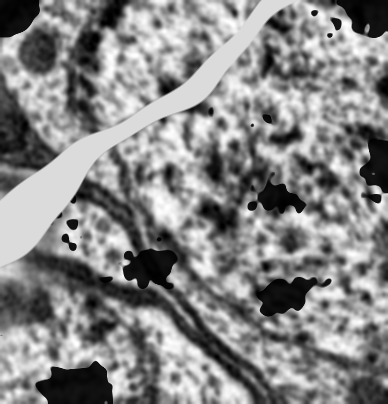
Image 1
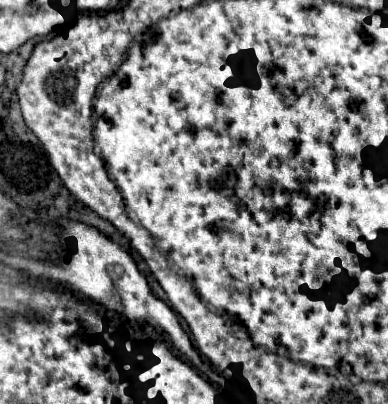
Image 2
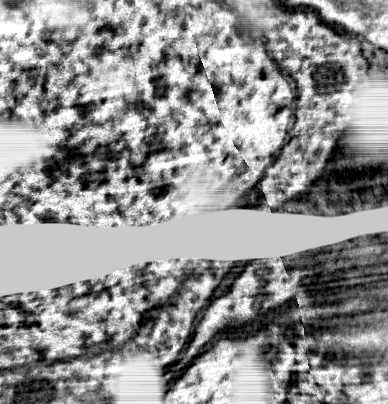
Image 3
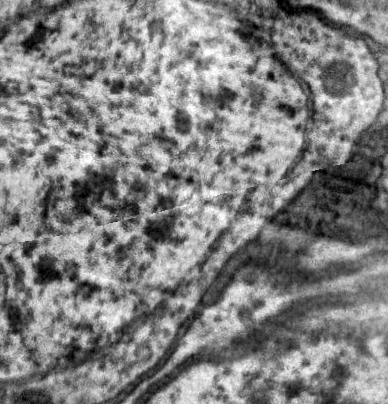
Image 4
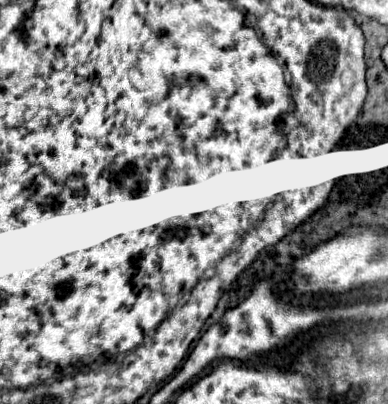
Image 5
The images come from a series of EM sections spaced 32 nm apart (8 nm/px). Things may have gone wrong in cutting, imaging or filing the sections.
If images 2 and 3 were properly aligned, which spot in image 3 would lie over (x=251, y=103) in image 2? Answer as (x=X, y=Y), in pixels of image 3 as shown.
(x=132, y=63)

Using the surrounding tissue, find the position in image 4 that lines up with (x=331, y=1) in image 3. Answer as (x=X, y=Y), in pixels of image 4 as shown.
(x=335, y=3)

